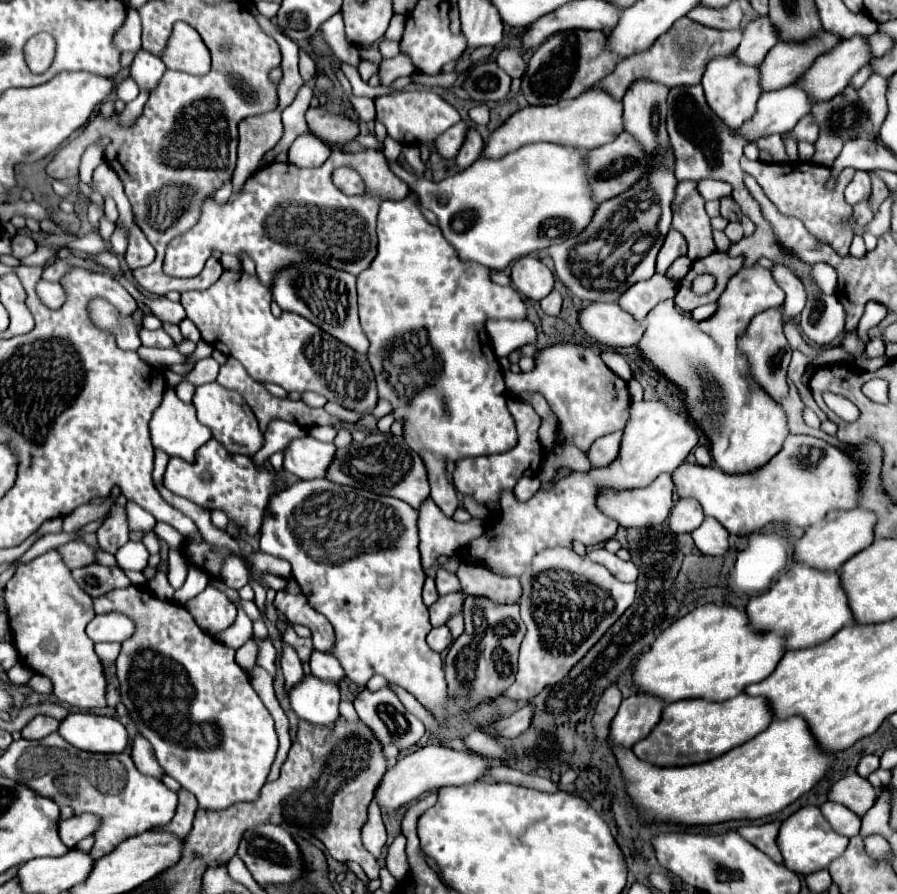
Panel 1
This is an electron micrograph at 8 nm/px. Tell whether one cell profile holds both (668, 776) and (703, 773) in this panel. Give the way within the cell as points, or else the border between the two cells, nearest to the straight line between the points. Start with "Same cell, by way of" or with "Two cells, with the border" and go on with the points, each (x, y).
Same cell, by way of (685, 780)

